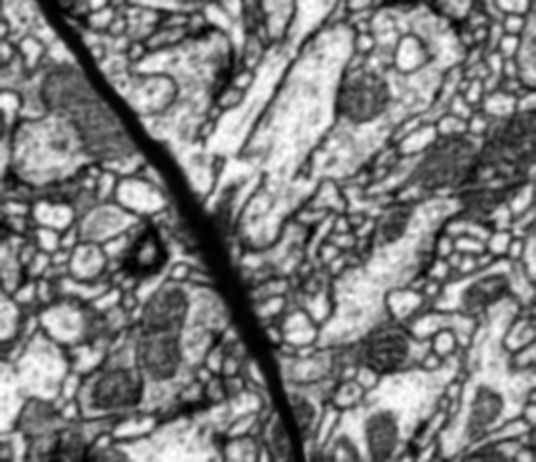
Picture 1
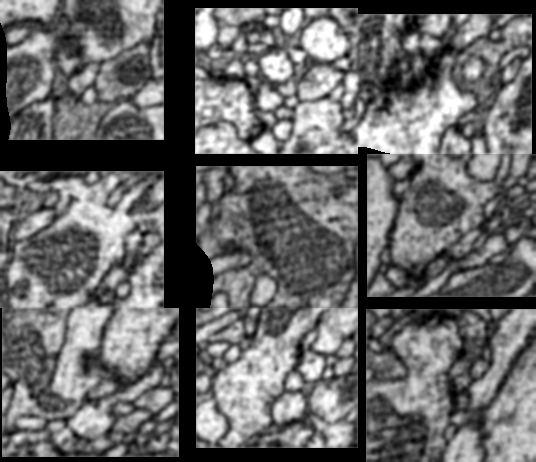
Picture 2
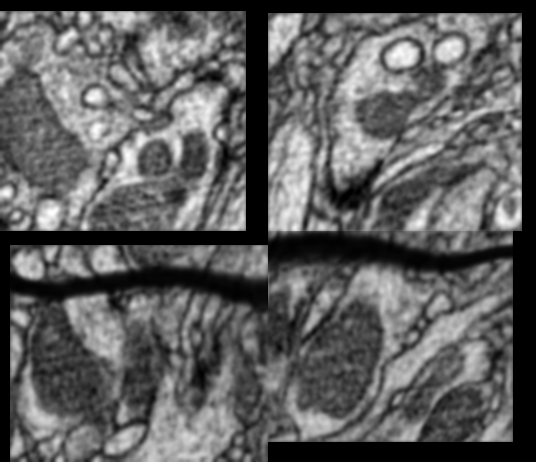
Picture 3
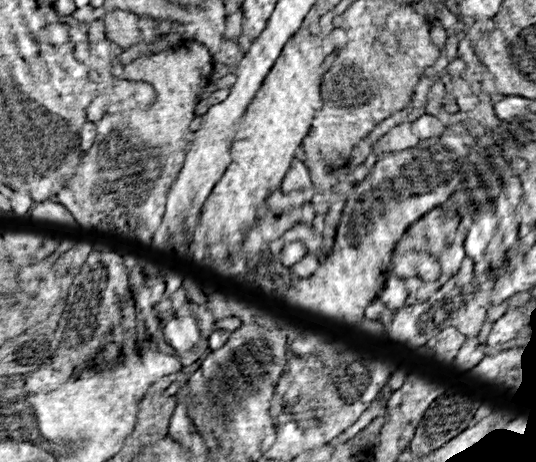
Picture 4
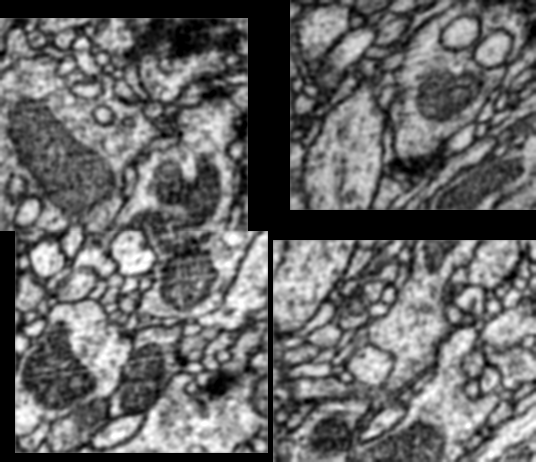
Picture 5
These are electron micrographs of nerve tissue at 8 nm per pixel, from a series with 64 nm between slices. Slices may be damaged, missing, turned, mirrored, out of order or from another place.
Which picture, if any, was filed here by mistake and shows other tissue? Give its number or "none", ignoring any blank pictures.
none

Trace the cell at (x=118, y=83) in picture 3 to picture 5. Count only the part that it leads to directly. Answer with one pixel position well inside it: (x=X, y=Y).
(x=126, y=93)

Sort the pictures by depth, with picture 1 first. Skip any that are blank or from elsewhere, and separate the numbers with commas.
1, 4, 2, 5, 3

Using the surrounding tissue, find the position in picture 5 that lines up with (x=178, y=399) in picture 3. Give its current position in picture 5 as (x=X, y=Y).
(x=187, y=391)

